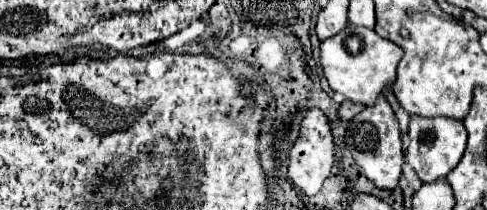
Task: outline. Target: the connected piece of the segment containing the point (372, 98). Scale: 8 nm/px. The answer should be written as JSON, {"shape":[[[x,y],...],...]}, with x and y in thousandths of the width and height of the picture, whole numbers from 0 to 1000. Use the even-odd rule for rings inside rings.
{"shape":[[[723,114],[706,152],[682,171],[657,210],[657,305],[661,305],[661,343],[665,343],[678,419],[686,438],[702,438],[710,476],[723,476],[743,505],[764,505],[789,429],[809,410],[813,324],[817,324],[817,295],[825,286],[825,267],[830,267],[825,229],[813,219],[809,200],[780,181],[768,143],[735,133]],[[719,171],[735,171],[743,190],[743,238],[735,257],[719,257],[710,229],[710,181],[719,181]]]}

